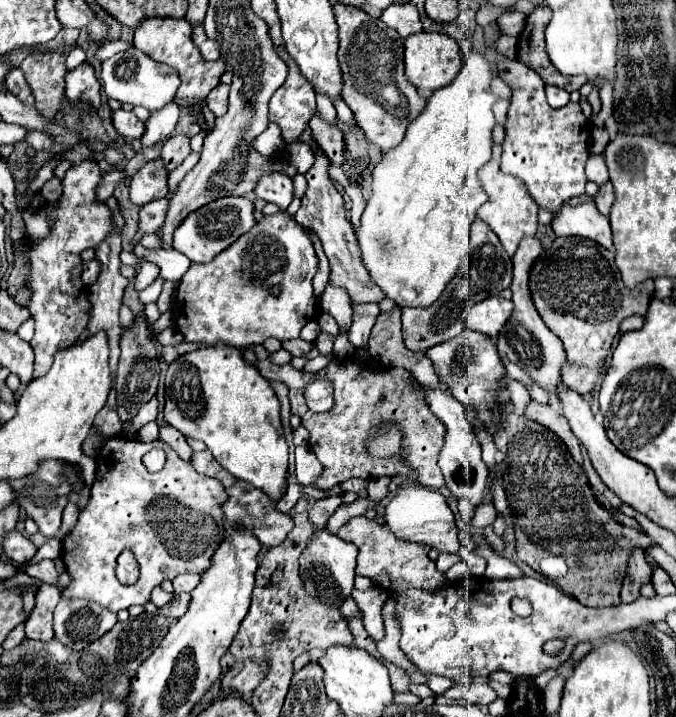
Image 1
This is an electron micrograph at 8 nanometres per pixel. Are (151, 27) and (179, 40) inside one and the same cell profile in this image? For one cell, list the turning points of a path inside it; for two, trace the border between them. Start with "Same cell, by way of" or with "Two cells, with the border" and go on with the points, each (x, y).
Same cell, by way of (151, 28)

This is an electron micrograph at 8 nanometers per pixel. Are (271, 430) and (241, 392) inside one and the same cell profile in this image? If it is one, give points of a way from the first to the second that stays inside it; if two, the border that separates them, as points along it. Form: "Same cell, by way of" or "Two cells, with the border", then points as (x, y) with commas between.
Same cell, by way of (266, 427), (259, 411)

